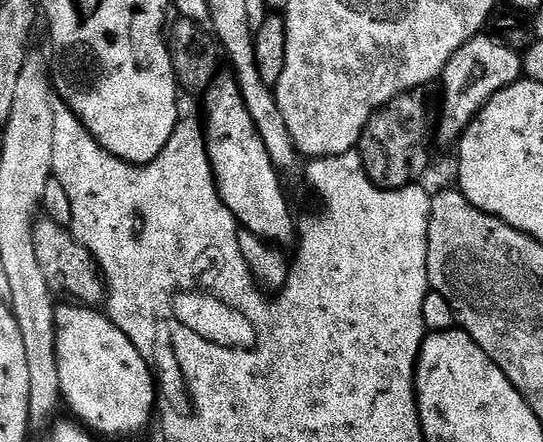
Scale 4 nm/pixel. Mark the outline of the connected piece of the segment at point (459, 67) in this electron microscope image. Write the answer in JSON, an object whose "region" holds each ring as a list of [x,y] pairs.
{"region":[[[495,36],[471,38],[465,46],[458,48],[446,64],[442,75],[444,82],[444,103],[438,114],[438,138],[444,142],[455,143],[476,119],[480,109],[491,100],[499,90],[513,86],[522,78],[521,51],[512,50]]]}

